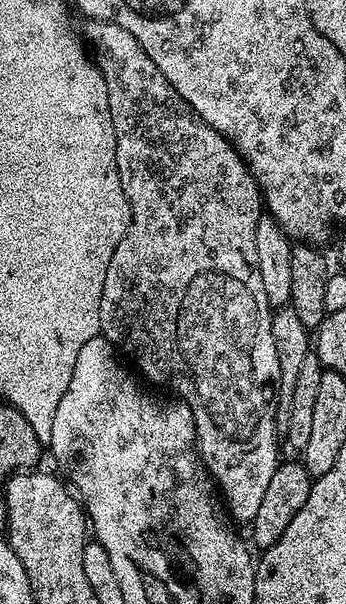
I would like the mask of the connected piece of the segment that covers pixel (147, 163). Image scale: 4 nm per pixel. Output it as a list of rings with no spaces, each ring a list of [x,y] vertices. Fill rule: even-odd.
[[[89,20],[86,21],[85,34],[83,30],[83,38],[87,43],[88,49],[91,51],[92,57],[95,59],[97,67],[101,69],[103,80],[107,84],[107,102],[111,104],[111,120],[115,128],[115,144],[117,145],[117,167],[119,168],[119,180],[123,184],[123,192],[129,201],[129,207],[133,213],[133,218],[129,221],[127,232],[123,236],[123,240],[119,240],[119,248],[115,248],[115,256],[111,256],[111,268],[107,268],[107,280],[103,280],[103,300],[101,301],[101,334],[113,343],[114,347],[122,355],[130,354],[133,357],[135,365],[141,369],[140,377],[142,379],[150,378],[153,382],[158,382],[161,386],[170,386],[172,393],[181,401],[185,402],[193,413],[195,420],[195,428],[197,429],[197,452],[201,455],[201,461],[205,463],[205,469],[209,472],[209,477],[213,479],[216,489],[219,491],[220,497],[223,499],[224,505],[227,507],[228,513],[231,515],[234,523],[243,522],[249,524],[262,503],[266,489],[274,476],[279,457],[277,457],[277,438],[279,442],[279,427],[277,425],[277,388],[280,380],[279,355],[276,351],[276,340],[272,336],[271,320],[273,319],[273,310],[267,300],[267,292],[263,292],[263,279],[259,276],[259,255],[255,248],[255,226],[259,224],[259,220],[263,217],[263,199],[261,196],[261,187],[253,178],[253,173],[249,171],[245,165],[244,158],[237,151],[237,147],[220,134],[215,128],[211,128],[202,118],[194,112],[187,104],[187,100],[183,100],[183,96],[179,96],[179,92],[175,90],[173,85],[167,80],[167,76],[163,76],[163,72],[159,72],[159,68],[155,68],[155,60],[151,60],[151,56],[147,56],[147,52],[143,52],[143,48],[139,44],[139,40],[135,40],[135,36],[131,36],[131,32],[127,32],[127,28],[119,28],[119,24],[108,20]]]

